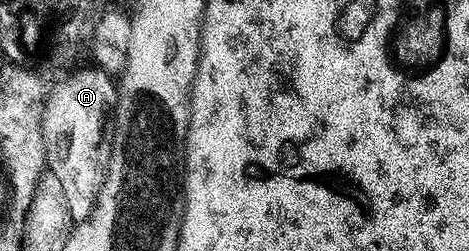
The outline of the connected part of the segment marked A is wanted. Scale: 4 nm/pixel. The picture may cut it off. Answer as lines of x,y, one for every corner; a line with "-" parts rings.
94,65
83,67
47,92
41,119
46,166
59,178
67,194
69,213
76,223
90,218
107,175
113,143
112,118
117,107
117,84
111,74

